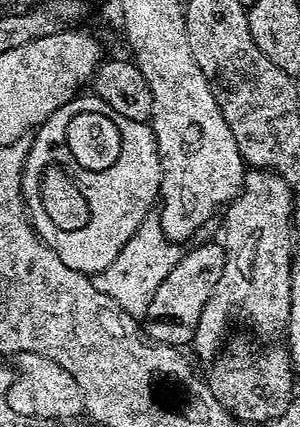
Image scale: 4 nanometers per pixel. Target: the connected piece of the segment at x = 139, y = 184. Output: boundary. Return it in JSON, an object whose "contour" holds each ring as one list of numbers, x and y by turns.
{"contour":[[95,94,77,95,68,100,54,114,50,114,35,129,32,136,32,145,28,151,28,157,24,163,22,174,22,192,25,197,36,198,40,194,40,175,49,164,59,164,65,172,71,174,76,185,82,190,86,202,90,206,90,218,82,230,66,232,59,241,58,251,62,262,70,270,78,270,85,274,95,274,106,270,114,258,130,242,130,238,138,230,142,221,149,219,154,201,160,194,160,159,158,158,158,142,152,133,151,123,143,120,131,120,116,116,115,121,122,138,122,146,114,166,106,170,86,170,78,158,70,151,66,130,70,130,70,118,78,114,93,112,94,114,106,114,112,116,110,106,102,102]]}

